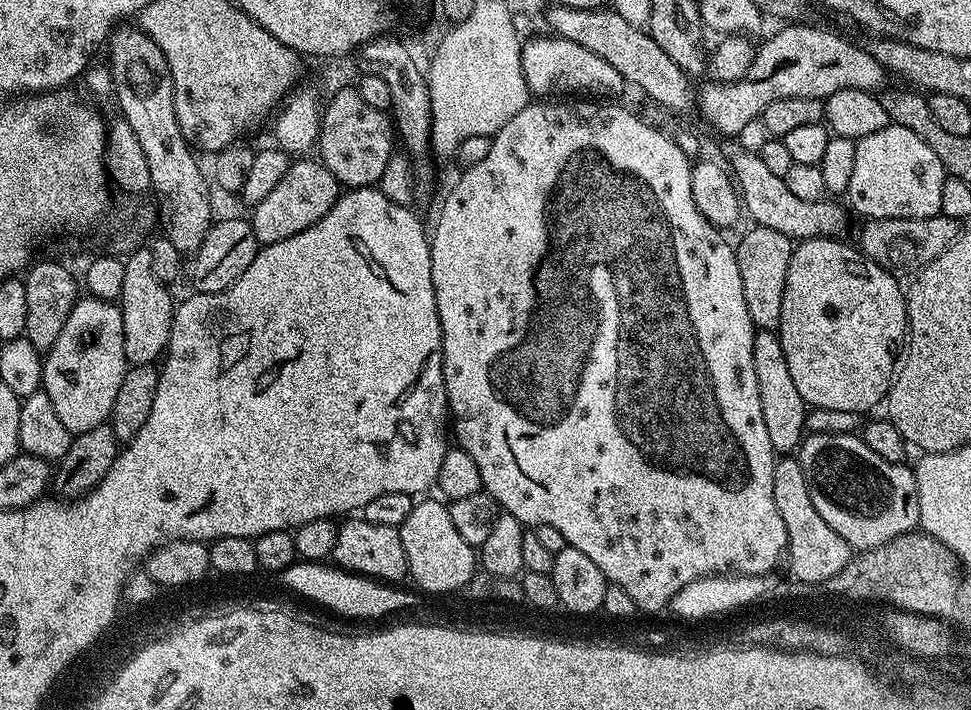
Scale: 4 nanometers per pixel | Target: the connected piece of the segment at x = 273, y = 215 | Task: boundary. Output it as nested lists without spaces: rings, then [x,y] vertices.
[[[297,159],[286,170],[286,178],[262,198],[251,209],[250,223],[256,235],[257,245],[263,246],[282,242],[282,238],[294,238],[302,230],[314,226],[324,215],[336,205],[342,195],[342,185],[334,174],[319,159]]]

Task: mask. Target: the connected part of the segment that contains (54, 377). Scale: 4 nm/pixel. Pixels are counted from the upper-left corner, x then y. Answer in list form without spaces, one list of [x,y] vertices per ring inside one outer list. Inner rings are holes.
[[[77,299],[58,342],[44,356],[42,390],[54,402],[54,411],[73,434],[93,430],[112,415],[114,398],[129,370],[119,303],[111,300]]]

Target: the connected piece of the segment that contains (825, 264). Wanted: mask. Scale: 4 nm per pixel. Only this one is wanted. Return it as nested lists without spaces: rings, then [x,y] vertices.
[[[817,238],[814,240],[801,240],[792,249],[792,257],[790,258],[790,270],[786,270],[786,290],[782,294],[782,318],[780,319],[780,327],[778,329],[778,335],[782,342],[782,354],[786,354],[786,366],[790,366],[790,375],[794,377],[794,386],[798,386],[798,394],[802,394],[805,405],[812,408],[825,408],[826,410],[850,410],[851,412],[858,412],[861,414],[867,413],[867,408],[872,408],[876,403],[883,401],[888,395],[888,389],[894,379],[894,369],[898,364],[898,352],[896,356],[896,343],[903,341],[906,336],[906,329],[908,326],[908,306],[906,303],[906,292],[893,273],[887,272],[882,266],[878,266],[874,263],[869,256],[865,256],[860,251],[859,247],[853,246],[852,248],[848,244],[843,244],[843,239],[840,238]]]

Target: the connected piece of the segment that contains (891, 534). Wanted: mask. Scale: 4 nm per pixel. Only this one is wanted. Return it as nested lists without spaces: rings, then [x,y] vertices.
[[[846,432],[805,435],[798,459],[810,490],[810,502],[853,550],[877,548],[919,525],[915,471],[907,463],[895,464],[878,458],[859,435]]]

